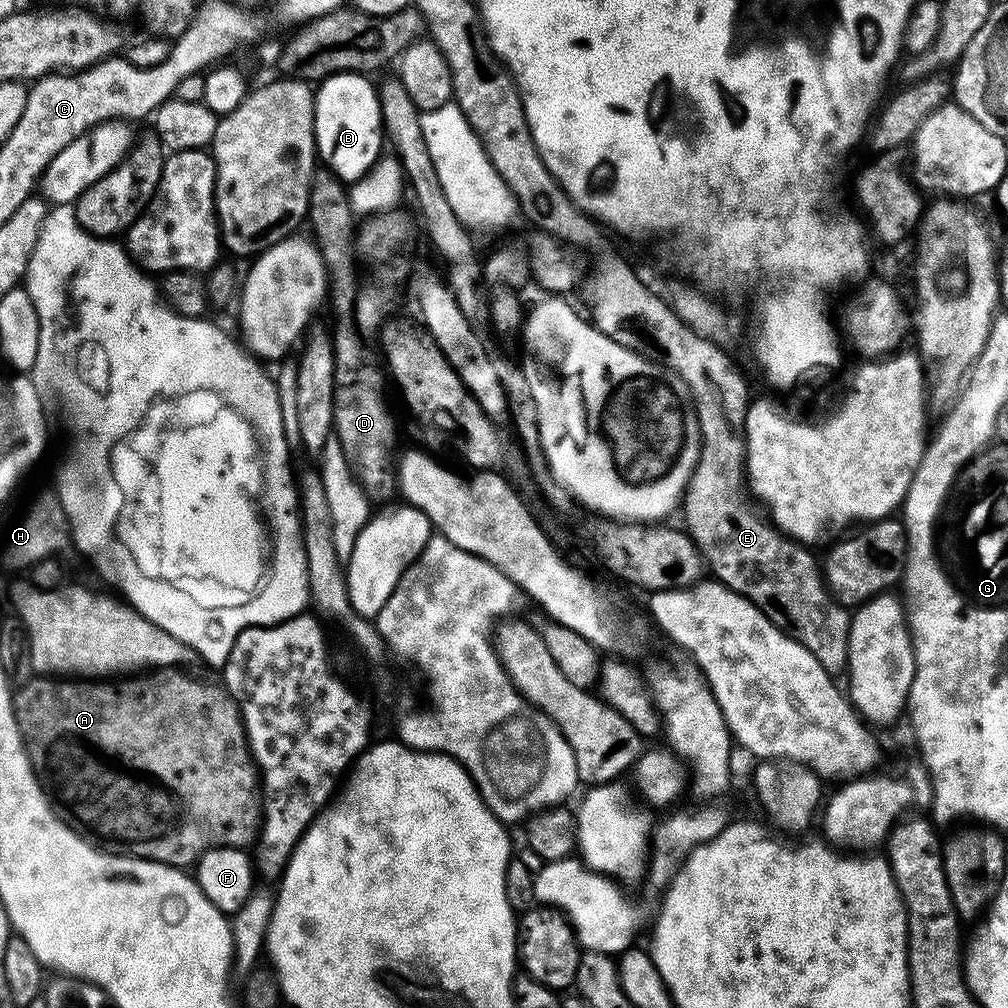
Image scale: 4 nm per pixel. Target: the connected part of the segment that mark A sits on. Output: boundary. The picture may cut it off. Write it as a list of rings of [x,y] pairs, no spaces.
[[[157,668],[155,670],[145,671],[143,674],[132,674],[127,678],[108,679],[108,678],[32,678],[28,680],[19,689],[18,687],[12,694],[12,709],[14,710],[14,722],[18,726],[18,734],[24,741],[24,747],[28,753],[28,761],[32,763],[32,774],[36,781],[43,788],[48,803],[52,805],[52,811],[68,825],[73,828],[82,839],[87,840],[89,844],[96,845],[97,848],[103,848],[105,852],[115,852],[126,856],[138,856],[141,860],[156,860],[159,864],[171,864],[181,870],[195,865],[201,854],[208,851],[209,848],[242,848],[257,843],[258,837],[262,831],[262,781],[260,773],[256,767],[256,761],[253,760],[251,752],[248,750],[248,739],[244,733],[244,723],[240,717],[240,707],[234,702],[234,698],[219,683],[207,684],[204,680],[192,676],[191,671],[175,668]]]

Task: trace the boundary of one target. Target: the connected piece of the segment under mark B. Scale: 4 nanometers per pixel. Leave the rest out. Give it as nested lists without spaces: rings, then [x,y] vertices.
[[[345,70],[337,72],[326,80],[319,81],[315,89],[316,97],[316,151],[323,167],[334,173],[341,182],[355,182],[367,176],[377,167],[380,147],[386,144],[384,119],[380,113],[380,93],[375,83],[367,80],[367,75]]]

